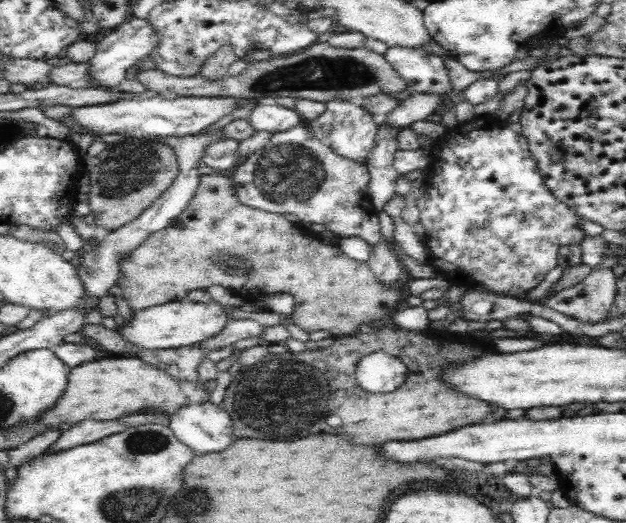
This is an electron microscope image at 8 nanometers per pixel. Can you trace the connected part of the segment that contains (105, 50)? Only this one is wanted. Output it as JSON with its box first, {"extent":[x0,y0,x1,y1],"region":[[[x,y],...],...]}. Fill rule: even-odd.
{"extent":[86,16,158,89],"region":[[[132,16],[128,22],[124,22],[116,29],[104,33],[96,40],[97,50],[95,56],[89,61],[88,77],[86,84],[93,88],[117,89],[119,83],[129,77],[129,72],[137,64],[138,59],[148,55],[152,47],[156,45],[158,36],[154,34],[154,28],[148,26],[146,19]]]}

